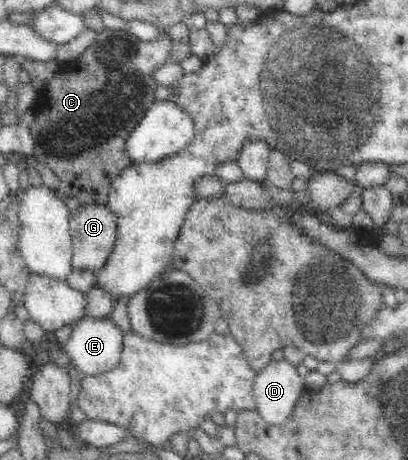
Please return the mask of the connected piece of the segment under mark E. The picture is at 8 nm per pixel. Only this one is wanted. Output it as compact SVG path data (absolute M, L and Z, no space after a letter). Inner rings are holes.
M107 315L101 319L82 318L74 325L72 333L63 345L63 351L81 376L90 376L113 369L119 363L123 343L123 332L111 316Z

